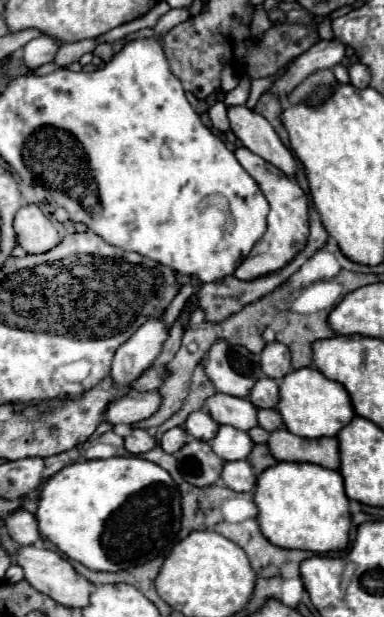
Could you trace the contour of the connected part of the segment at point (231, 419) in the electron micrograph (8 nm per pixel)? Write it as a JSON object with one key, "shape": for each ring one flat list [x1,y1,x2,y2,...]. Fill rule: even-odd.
{"shape":[[215,394,213,398,207,400,207,410,219,424,227,424,245,432,259,426,257,420,259,410,245,398]]}

